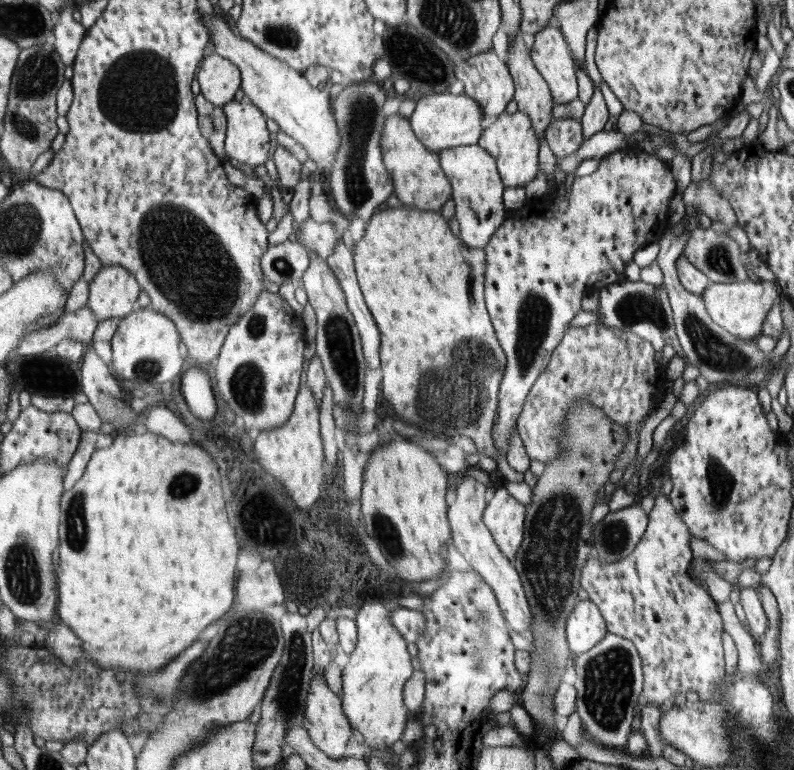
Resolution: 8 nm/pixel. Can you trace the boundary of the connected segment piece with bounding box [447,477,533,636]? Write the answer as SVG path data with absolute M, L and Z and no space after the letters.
M474 477L455 479L456 500L447 510L449 525L452 530L454 544L467 562L484 579L484 582L494 591L497 603L502 609L505 622L510 630L523 636L531 635L533 630L533 616L525 595L519 572L509 559L495 544L492 533L483 521L483 512L486 508L487 488Z

